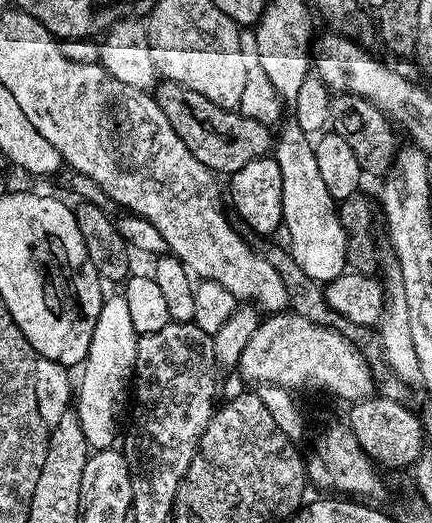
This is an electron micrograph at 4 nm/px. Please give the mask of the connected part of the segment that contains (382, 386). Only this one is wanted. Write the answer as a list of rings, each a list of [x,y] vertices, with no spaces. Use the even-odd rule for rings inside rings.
[[[263,236],[256,237],[253,245],[257,253],[265,260],[269,260],[269,264],[273,264],[273,268],[277,268],[277,272],[283,277],[287,301],[294,314],[305,316],[305,320],[313,320],[313,324],[321,324],[341,332],[341,336],[345,336],[345,340],[349,340],[355,345],[357,352],[361,352],[361,356],[375,381],[375,394],[385,400],[403,402],[406,399],[406,394],[409,394],[409,388],[400,380],[397,372],[393,372],[393,368],[389,368],[389,360],[385,360],[385,348],[379,339],[378,329],[353,323],[345,316],[341,316],[340,312],[335,312],[329,306],[329,301],[324,294],[324,287],[316,278],[305,276],[305,268],[301,268],[301,264],[297,264],[297,260],[293,260],[290,249],[283,247],[282,250],[281,247],[274,246],[271,240]]]

